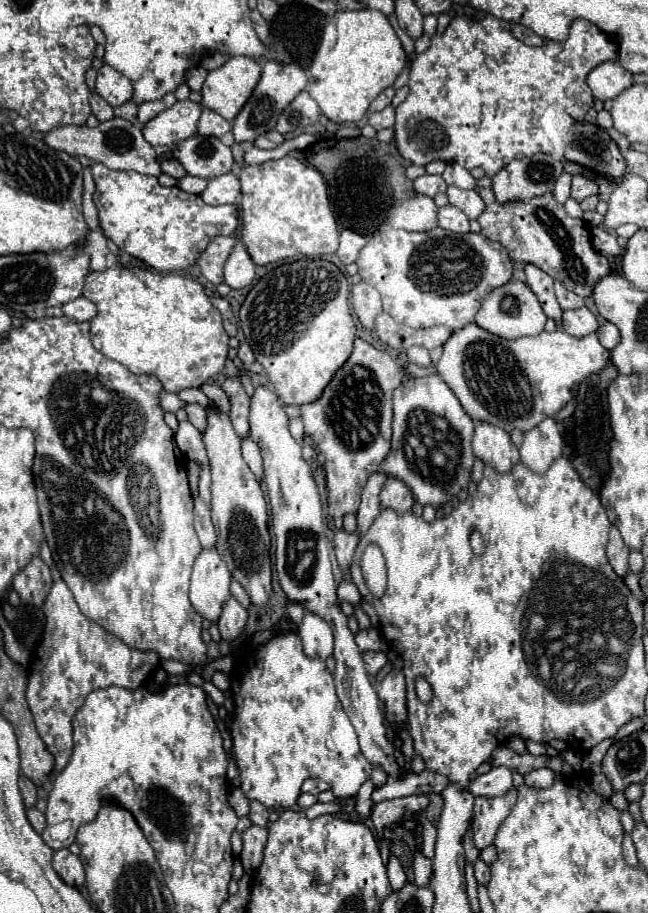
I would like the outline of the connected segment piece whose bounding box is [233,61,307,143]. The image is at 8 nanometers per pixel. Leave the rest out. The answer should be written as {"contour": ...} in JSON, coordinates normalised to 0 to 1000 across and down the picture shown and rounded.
{"contour":[[[412,67],[406,69],[406,80],[403,87],[387,104],[387,108],[378,113],[372,124],[360,133],[360,148],[366,157],[375,154],[390,154],[397,148],[424,141],[427,128],[434,122],[471,97],[474,93],[474,80],[461,69],[427,69],[427,67]]]}

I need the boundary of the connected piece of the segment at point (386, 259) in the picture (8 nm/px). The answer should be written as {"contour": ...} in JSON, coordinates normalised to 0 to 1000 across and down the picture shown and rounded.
{"contour":[[[671,249],[665,253],[637,255],[637,253],[600,253],[579,257],[551,281],[554,301],[563,310],[576,312],[588,325],[588,343],[600,343],[613,354],[622,354],[637,360],[662,358],[693,358],[708,363],[718,356],[730,354],[733,343],[742,334],[742,327],[758,321],[764,314],[779,312],[792,303],[792,288],[782,273],[767,264],[745,260],[742,255],[696,255],[690,251]]]}

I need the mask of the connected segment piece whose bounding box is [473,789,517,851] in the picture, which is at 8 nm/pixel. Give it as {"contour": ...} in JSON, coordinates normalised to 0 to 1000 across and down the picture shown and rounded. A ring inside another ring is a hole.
{"contour":[[[795,864],[795,873],[792,873],[792,866],[785,871],[758,873],[758,875],[755,873],[733,873],[730,923],[739,932],[761,923],[764,910],[779,899],[779,895],[789,890],[795,875],[798,875],[798,864]]]}

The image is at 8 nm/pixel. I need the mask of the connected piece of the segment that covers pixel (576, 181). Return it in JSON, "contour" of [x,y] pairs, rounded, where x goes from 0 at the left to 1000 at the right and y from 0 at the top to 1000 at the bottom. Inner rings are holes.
{"contour":[[[887,192],[887,194],[884,194],[881,216],[884,216],[887,220],[897,222],[903,216],[918,214],[921,209],[924,209],[924,203],[921,203],[915,196],[909,196],[909,194],[903,194],[903,192]]]}

